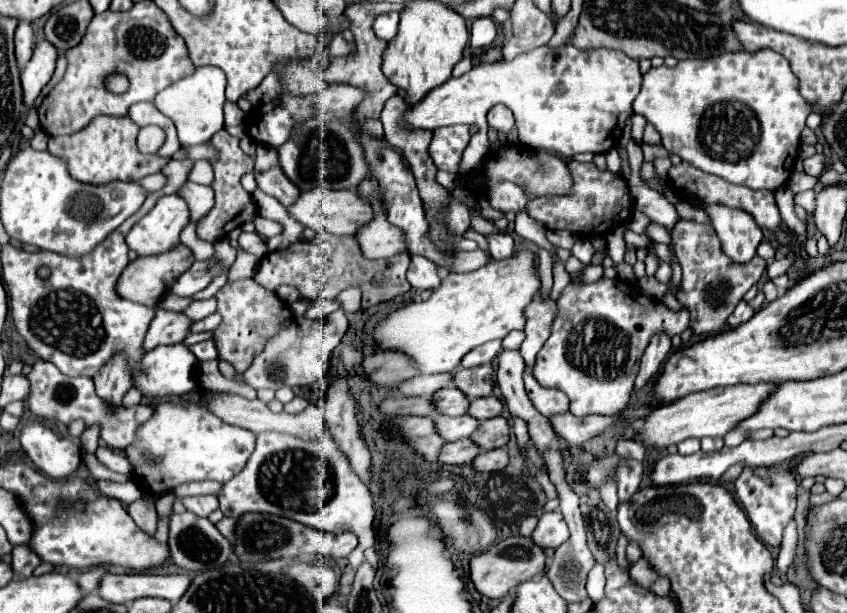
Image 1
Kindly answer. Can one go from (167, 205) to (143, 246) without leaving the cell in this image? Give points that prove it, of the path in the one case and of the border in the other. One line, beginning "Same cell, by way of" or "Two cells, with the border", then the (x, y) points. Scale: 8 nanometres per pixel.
Same cell, by way of (163, 222)

